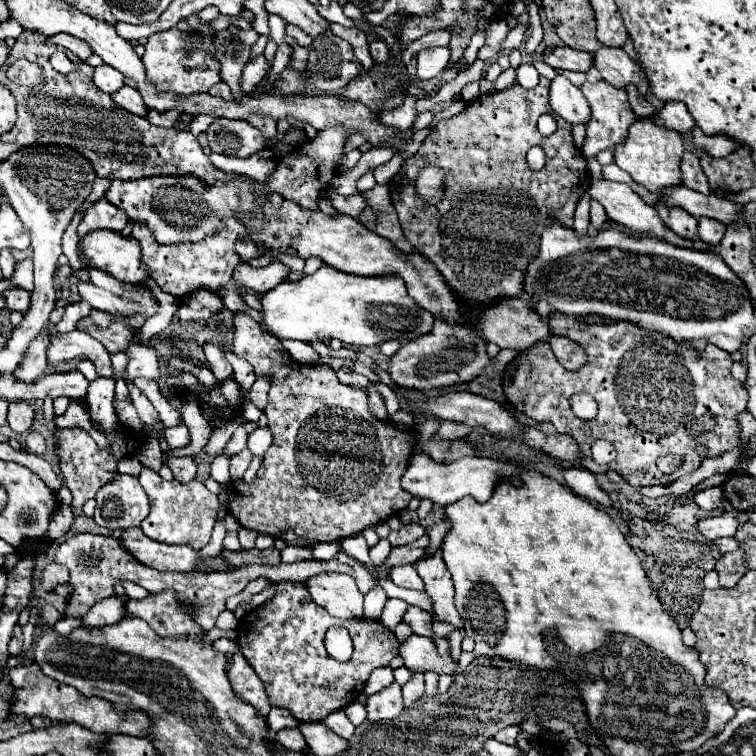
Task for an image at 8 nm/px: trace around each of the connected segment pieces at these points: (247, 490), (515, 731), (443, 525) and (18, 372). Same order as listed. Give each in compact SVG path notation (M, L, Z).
M247 313L235 315L233 341L233 353L253 365L257 379L263 377L271 383L264 413L269 419L269 429L275 431L275 441L265 451L255 483L245 485L243 481L235 481L229 485L227 507L243 527L273 537L293 531L307 539L341 541L387 521L391 515L397 515L407 507L411 495L401 489L399 479L411 459L415 443L411 431L401 433L393 429L391 423L371 417L367 411L367 393L339 383L333 371L293 361L283 343L263 331L263 327L259 327L259 323Z
M509 725L509 727L501 729L501 731L495 735L495 739L501 741L501 743L507 743L507 745L515 745L517 735L519 735L519 727L517 727L517 725Z
M439 521L428 533L430 543L426 549L426 556L433 556L441 547L445 533L449 531L450 525L447 521Z
M47 331L41 333L41 337L37 337L27 355L23 357L23 361L19 363L19 367L13 371L15 379L25 381L25 383L33 383L35 379L39 379L47 367L47 359L45 359L45 347L47 347Z

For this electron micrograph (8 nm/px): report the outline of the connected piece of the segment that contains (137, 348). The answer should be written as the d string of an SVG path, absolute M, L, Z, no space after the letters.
M129 345L127 349L129 365L127 365L127 377L129 381L137 377L156 380L159 378L159 361L157 351L147 345Z

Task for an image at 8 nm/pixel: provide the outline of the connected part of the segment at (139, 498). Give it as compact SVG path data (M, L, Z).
M117 473L115 479L97 491L95 523L107 529L127 529L139 525L149 513L149 499L133 475Z

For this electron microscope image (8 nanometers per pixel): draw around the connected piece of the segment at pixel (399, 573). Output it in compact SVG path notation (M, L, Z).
M401 565L401 567L393 567L389 571L391 575L391 581L399 587L405 587L405 589L423 589L423 581L421 577L417 575L417 571L413 569L413 565Z

